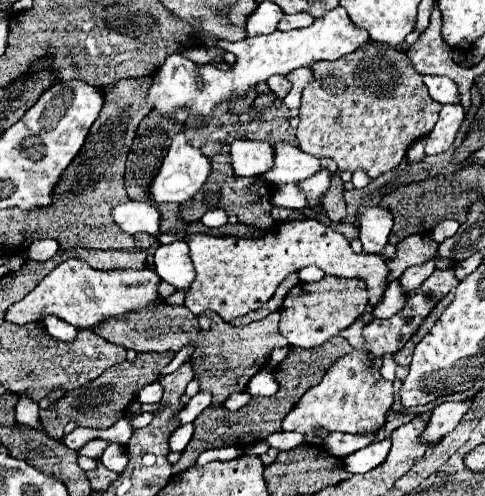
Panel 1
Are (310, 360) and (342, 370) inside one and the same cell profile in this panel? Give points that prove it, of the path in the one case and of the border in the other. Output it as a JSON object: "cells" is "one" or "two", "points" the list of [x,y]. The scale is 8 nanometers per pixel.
{"cells":"two","points":[[309,389],[322,381],[326,372],[328,372],[328,368],[334,362],[337,362],[342,356],[350,353],[353,349]]}

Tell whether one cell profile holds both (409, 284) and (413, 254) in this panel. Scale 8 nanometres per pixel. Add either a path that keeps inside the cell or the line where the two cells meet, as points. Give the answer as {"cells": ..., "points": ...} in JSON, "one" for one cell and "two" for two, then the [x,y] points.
{"cells":"two","points":[[399,279],[406,271],[406,268],[411,268],[430,260],[434,260],[437,269]]}

